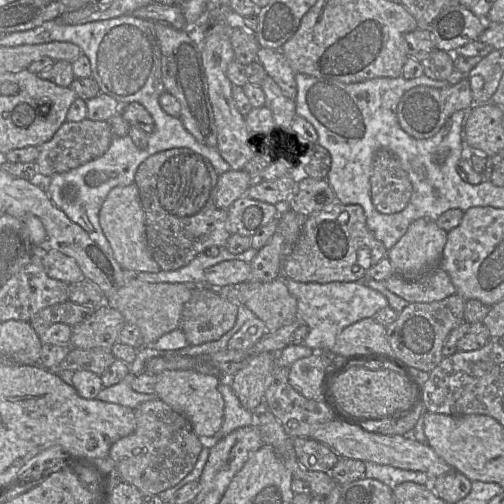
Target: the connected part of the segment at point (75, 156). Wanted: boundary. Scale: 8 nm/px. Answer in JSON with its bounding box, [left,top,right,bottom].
[37,118,113,177]

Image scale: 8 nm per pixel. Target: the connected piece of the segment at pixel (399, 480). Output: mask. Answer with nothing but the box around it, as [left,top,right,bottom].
[364,462,431,490]

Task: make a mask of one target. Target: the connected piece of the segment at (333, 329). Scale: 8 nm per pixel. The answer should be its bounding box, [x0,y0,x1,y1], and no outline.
[280,275,389,352]

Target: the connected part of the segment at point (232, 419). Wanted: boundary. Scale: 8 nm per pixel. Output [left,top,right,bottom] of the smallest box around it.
[199,376,256,449]

